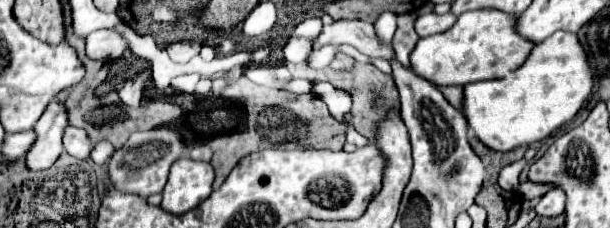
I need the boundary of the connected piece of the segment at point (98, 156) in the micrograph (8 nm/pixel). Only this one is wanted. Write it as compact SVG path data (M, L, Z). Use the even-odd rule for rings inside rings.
M102 140L102 142L96 144L96 148L94 148L94 152L90 154L90 158L92 158L98 166L106 166L108 160L110 160L110 156L112 156L112 152L114 152L114 146L112 146L110 142Z

